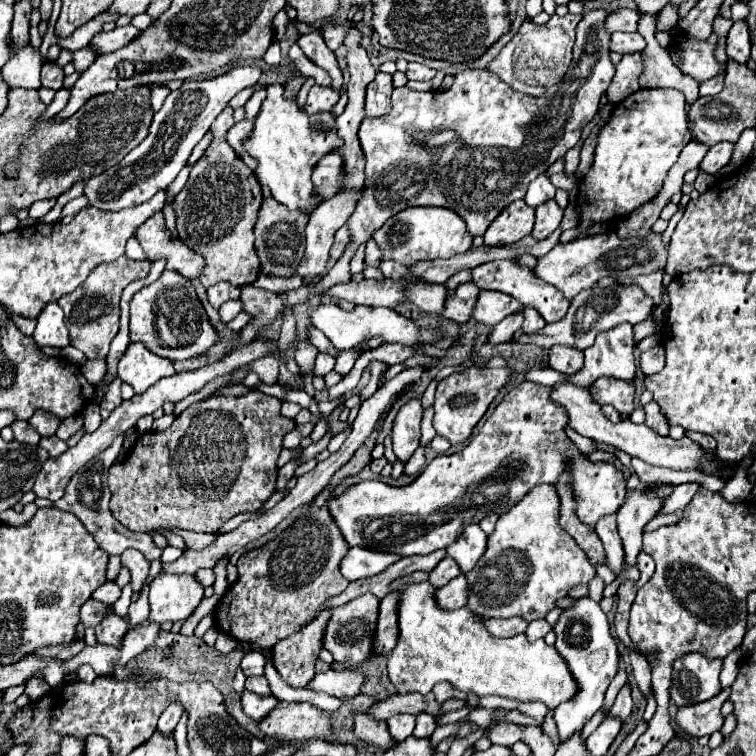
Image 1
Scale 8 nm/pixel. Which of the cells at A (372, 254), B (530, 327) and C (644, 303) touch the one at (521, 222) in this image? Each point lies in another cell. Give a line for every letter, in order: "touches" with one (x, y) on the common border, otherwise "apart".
A: apart
B: apart
C: apart

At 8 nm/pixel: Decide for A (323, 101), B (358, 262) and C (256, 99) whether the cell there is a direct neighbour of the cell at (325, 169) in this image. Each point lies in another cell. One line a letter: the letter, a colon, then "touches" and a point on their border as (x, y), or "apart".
A: apart
B: apart
C: apart

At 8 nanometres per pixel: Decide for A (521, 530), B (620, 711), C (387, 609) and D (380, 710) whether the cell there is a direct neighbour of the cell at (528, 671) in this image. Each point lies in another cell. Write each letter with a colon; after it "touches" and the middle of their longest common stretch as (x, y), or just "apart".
A: touches (471, 609)
B: apart
C: touches (396, 624)
D: touches (414, 692)

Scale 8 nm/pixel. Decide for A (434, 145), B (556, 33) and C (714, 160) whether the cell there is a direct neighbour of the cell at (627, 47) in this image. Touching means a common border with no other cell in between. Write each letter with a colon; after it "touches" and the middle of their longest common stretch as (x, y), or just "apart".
A: touches (609, 43)
B: apart
C: apart

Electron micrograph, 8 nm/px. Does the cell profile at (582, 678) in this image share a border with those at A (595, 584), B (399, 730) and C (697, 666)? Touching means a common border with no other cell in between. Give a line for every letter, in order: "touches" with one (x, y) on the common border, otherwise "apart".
A: touches (592, 599)
B: apart
C: apart

